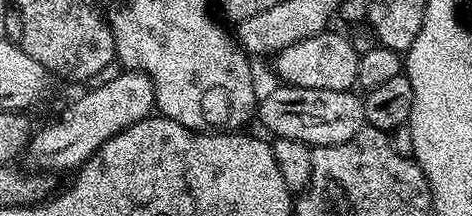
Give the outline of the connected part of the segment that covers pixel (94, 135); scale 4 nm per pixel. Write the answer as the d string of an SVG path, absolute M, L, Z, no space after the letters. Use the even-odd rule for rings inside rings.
M118 71L115 77L107 76L103 85L98 85L95 89L90 89L87 93L82 93L55 121L50 121L42 130L35 132L31 136L28 146L28 157L35 170L54 171L50 169L70 169L77 170L79 165L83 165L96 150L100 148L108 139L112 139L121 129L132 127L132 123L140 123L145 117L151 116L155 112L154 84L150 81L147 73L137 71Z

